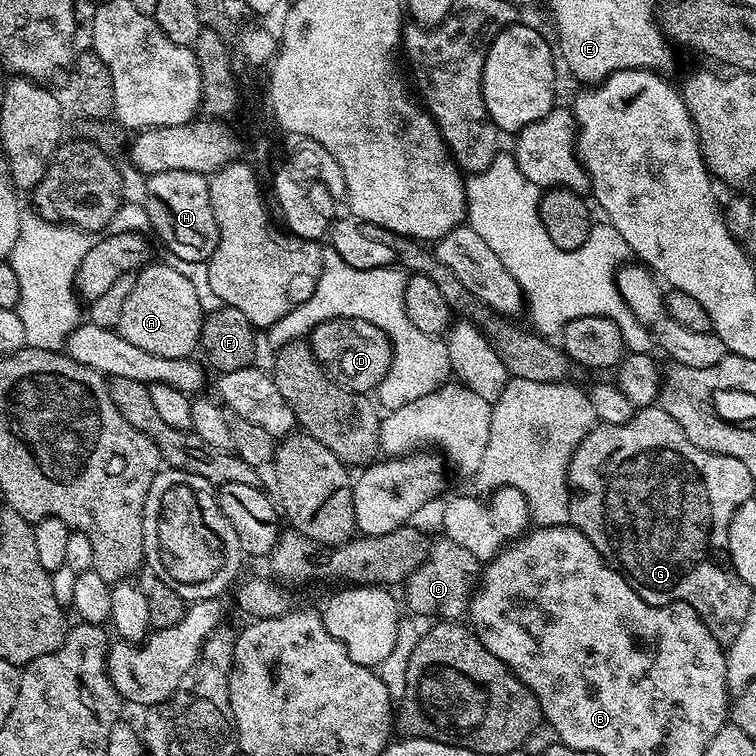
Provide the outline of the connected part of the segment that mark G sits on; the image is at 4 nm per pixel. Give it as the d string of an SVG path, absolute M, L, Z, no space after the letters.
M649 406L633 411L631 418L621 424L597 423L596 427L591 428L582 438L582 442L576 447L572 459L568 462L570 524L582 534L586 534L586 538L590 538L594 550L602 554L602 558L611 568L621 572L628 579L628 585L647 604L654 606L689 604L700 615L702 622L710 630L710 634L714 634L717 642L722 646L727 646L734 642L734 638L738 638L742 630L742 622L746 622L746 610L750 610L750 598L754 595L754 589L746 582L742 582L742 578L738 578L728 553L730 518L734 518L734 510L742 506L742 502L753 499L752 484L754 484L754 477L750 474L750 470L746 470L742 462L738 462L738 458L730 458L726 454L718 454L694 446L694 442L686 438L682 426L678 426L678 422L674 422L674 418L666 414L666 410L662 410L659 406Z

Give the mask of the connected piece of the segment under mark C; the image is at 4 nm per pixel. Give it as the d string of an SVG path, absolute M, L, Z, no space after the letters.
M445 538L433 539L428 548L428 559L403 581L403 603L406 608L408 603L409 610L420 616L436 616L432 618L443 618L448 622L459 621L468 611L468 601L472 598L481 568L481 561L458 543Z

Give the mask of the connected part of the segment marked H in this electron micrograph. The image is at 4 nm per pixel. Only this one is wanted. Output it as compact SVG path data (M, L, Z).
M166 169L144 181L144 212L157 238L178 259L203 265L218 246L218 222L214 218L214 206L210 206L209 177L190 170Z

